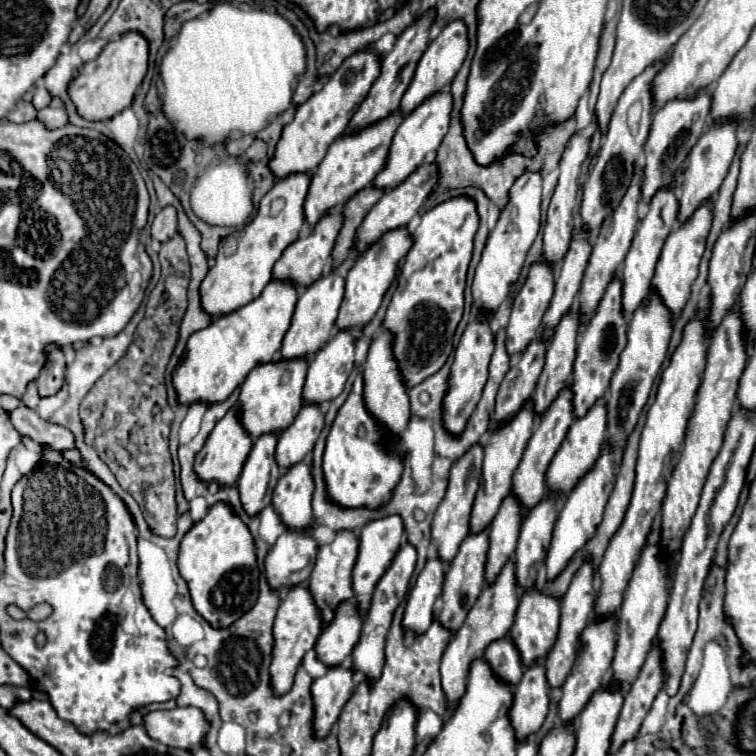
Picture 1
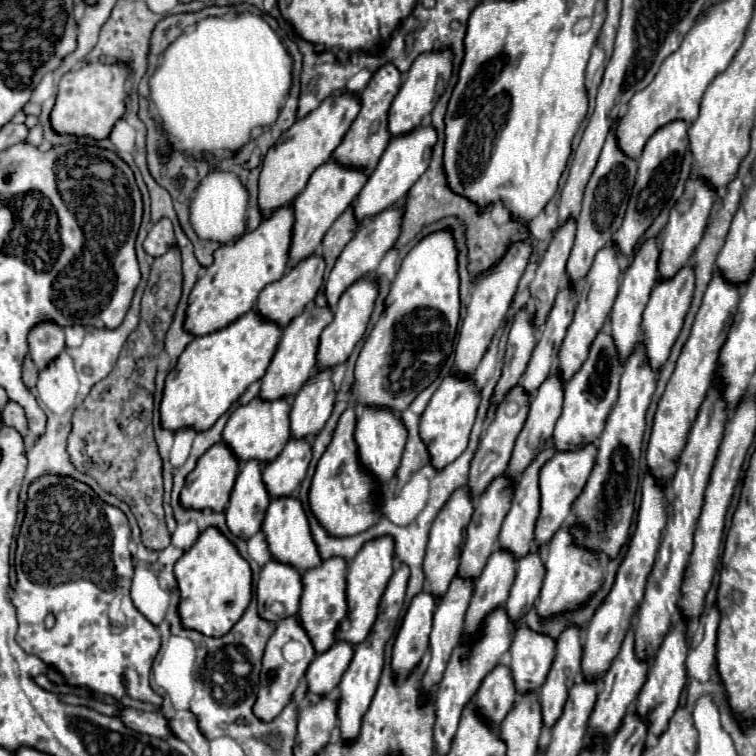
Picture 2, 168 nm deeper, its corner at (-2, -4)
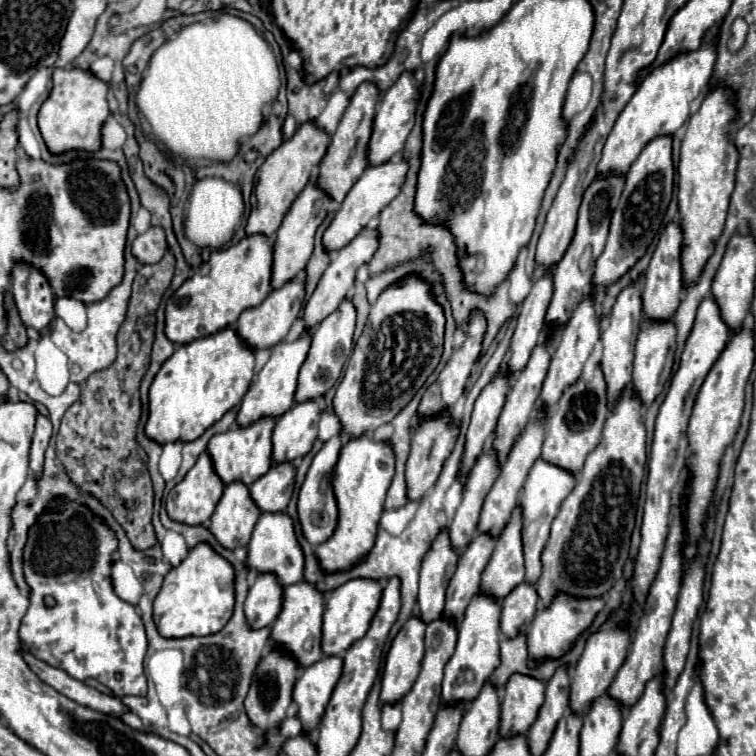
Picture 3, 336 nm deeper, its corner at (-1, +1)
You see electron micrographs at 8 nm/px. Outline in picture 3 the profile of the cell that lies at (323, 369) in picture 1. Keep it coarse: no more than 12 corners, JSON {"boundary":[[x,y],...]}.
{"boundary":[[317,401],[293,405],[273,427],[273,461],[307,455]]}

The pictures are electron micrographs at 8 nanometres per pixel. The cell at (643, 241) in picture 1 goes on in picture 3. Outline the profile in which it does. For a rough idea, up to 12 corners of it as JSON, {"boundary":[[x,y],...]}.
{"boundary":[[637,285],[617,297],[601,333],[609,409],[631,383],[643,319]]}

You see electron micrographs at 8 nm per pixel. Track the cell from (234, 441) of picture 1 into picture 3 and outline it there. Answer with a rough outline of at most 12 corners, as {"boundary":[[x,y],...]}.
{"boundary":[[207,453],[165,501],[169,519],[203,525],[223,495]]}

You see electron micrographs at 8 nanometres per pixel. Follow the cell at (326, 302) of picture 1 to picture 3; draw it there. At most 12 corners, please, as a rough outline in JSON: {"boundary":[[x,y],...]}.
{"boundary":[[309,333],[271,347],[237,425],[293,407]]}

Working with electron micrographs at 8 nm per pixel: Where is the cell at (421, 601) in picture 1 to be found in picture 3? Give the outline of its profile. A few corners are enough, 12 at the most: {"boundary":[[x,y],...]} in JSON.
{"boundary":[[415,615],[393,639],[381,705],[409,693],[425,657],[425,623]]}

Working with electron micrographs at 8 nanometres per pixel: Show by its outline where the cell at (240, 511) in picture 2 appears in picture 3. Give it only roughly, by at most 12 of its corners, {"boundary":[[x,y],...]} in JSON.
{"boundary":[[243,483],[225,487],[211,533],[225,549],[245,547],[261,511]]}

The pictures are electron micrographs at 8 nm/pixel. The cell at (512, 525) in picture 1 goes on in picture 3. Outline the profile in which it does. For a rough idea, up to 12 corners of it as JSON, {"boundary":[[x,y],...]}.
{"boundary":[[475,595],[441,701],[473,701],[499,659],[493,597]]}

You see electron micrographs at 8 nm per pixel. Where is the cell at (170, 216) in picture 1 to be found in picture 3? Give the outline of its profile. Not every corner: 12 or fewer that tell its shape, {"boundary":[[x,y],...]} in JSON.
{"boundary":[[161,227],[137,235],[131,253],[141,265],[153,265],[167,253]]}

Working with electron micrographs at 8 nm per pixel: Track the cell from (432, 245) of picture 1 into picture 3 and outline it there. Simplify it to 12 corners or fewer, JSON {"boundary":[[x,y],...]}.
{"boundary":[[411,275],[371,307],[333,397],[353,439],[435,371],[443,309]]}

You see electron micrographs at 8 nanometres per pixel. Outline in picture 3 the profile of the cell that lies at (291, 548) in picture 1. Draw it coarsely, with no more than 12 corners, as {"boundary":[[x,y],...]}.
{"boundary":[[259,575],[245,599],[249,627],[273,625],[283,589]]}

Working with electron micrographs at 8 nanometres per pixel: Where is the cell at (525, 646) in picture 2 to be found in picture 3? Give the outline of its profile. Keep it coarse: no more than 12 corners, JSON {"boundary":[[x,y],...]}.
{"boundary":[[513,675],[501,699],[501,737],[527,733],[545,685]]}

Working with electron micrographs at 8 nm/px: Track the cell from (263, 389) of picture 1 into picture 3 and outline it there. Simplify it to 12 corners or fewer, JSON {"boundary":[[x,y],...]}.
{"boundary":[[273,417],[215,435],[219,479],[251,485],[273,465]]}

